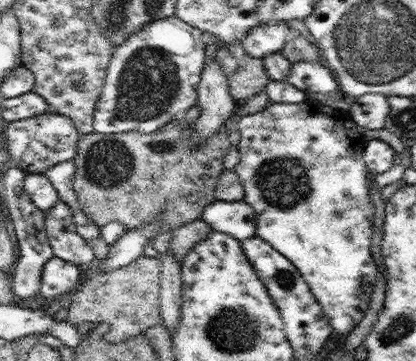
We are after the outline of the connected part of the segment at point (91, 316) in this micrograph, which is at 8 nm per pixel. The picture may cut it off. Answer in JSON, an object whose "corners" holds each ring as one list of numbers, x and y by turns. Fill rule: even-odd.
{"corners":[[102,234,89,241,94,252,94,260,89,264,87,283,81,287,80,291,73,295,68,307,68,321,74,326,86,321,98,324,108,324,104,338,115,344,120,344,126,339,144,332,148,327,162,323,160,317,159,296,161,295,159,279,161,276,161,257,149,257,142,254,132,260,124,267,110,269,110,271,100,271,100,264,108,256,109,246]]}

